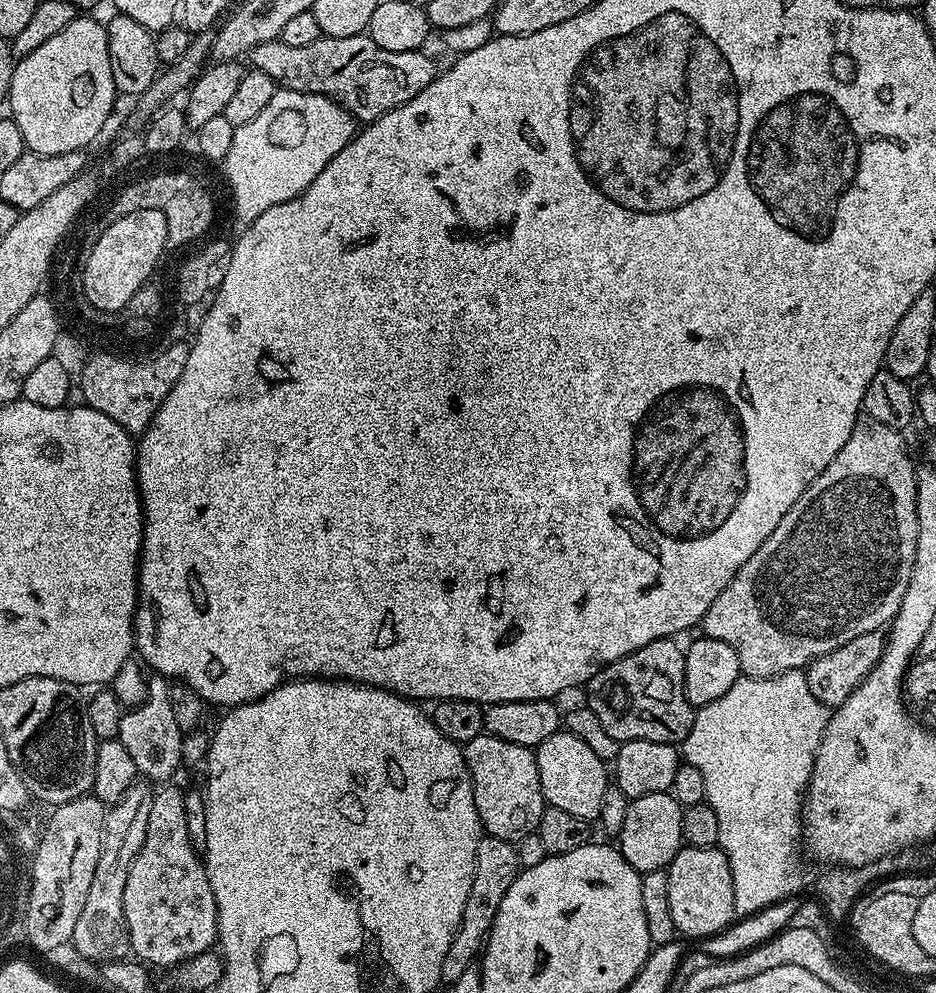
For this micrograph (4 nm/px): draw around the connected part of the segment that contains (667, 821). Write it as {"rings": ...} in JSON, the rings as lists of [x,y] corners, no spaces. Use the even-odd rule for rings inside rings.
{"rings":[[[671,791],[646,794],[629,803],[622,830],[618,833],[618,847],[636,872],[643,874],[659,868],[667,869],[669,862],[679,854],[684,844],[683,813],[684,809],[673,798]]]}

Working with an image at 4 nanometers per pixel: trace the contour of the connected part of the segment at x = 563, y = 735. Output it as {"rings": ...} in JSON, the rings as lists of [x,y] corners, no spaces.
{"rings":[[[561,730],[550,738],[546,738],[546,742],[539,744],[534,751],[538,766],[538,782],[542,786],[545,805],[558,810],[566,810],[577,818],[589,822],[595,821],[602,810],[602,794],[606,794],[610,783],[609,769],[608,772],[604,769],[607,768],[605,761],[600,760],[598,754],[594,754],[594,750],[590,750],[590,746],[586,746],[586,742],[574,738],[574,734],[570,734],[567,730]]]}

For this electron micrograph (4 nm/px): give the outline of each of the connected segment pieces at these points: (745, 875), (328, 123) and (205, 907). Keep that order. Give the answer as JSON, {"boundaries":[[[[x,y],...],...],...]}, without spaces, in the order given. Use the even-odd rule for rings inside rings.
{"boundaries":[[[[800,670],[777,676],[741,675],[722,698],[714,698],[714,702],[696,709],[694,726],[682,745],[682,756],[701,772],[706,786],[704,799],[718,818],[718,846],[730,862],[737,917],[753,916],[799,893],[804,884],[796,843],[799,845],[802,840],[804,793],[808,790],[829,715],[829,708],[814,698]]],[[[289,88],[277,90],[258,118],[236,128],[234,146],[230,146],[230,154],[222,161],[236,203],[235,215],[251,222],[258,214],[266,214],[270,206],[290,202],[290,198],[302,194],[352,141],[353,135],[352,116],[329,96]]],[[[164,786],[164,788],[155,793],[152,797],[152,805],[150,806],[150,822],[146,822],[146,838],[142,842],[142,846],[138,850],[138,854],[134,858],[134,862],[130,862],[130,870],[126,874],[126,890],[122,894],[122,910],[126,918],[126,926],[128,927],[128,946],[131,955],[137,961],[143,962],[145,965],[153,966],[157,964],[160,968],[171,969],[173,966],[179,966],[184,961],[194,958],[203,952],[213,951],[214,945],[217,943],[216,935],[218,934],[218,906],[214,902],[214,890],[210,890],[210,882],[208,881],[207,867],[202,863],[201,857],[198,855],[198,849],[190,842],[190,830],[186,830],[186,822],[188,815],[186,814],[186,802],[184,801],[184,792],[181,789],[168,788],[172,786]]]]}

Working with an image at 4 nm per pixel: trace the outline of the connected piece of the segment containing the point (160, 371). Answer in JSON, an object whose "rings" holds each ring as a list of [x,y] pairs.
{"rings":[[[169,343],[165,355],[160,356],[155,363],[147,364],[117,359],[108,350],[102,350],[97,356],[89,355],[78,377],[82,390],[86,390],[87,407],[106,414],[106,418],[114,418],[114,422],[118,422],[118,426],[128,432],[144,433],[162,406],[166,394],[170,394],[174,382],[182,378],[182,370],[186,370],[188,349],[187,343]]]}

